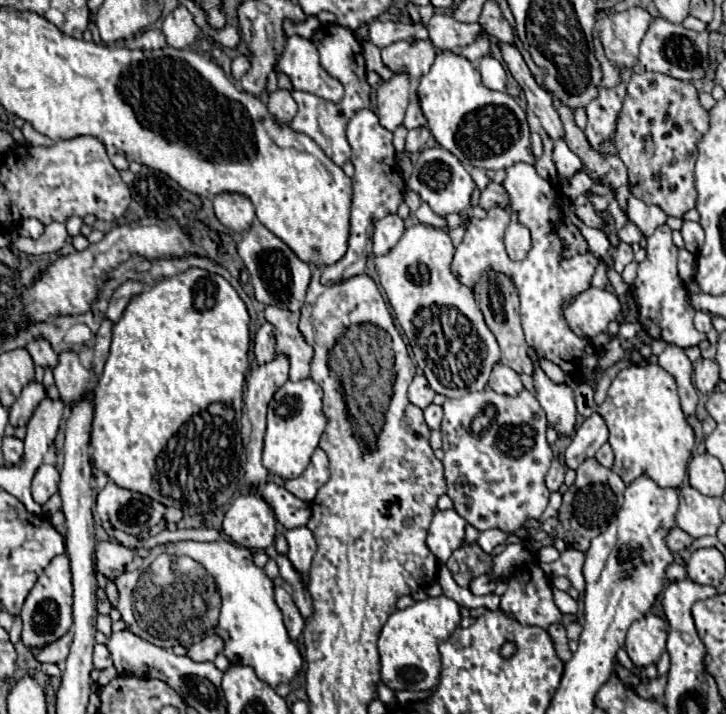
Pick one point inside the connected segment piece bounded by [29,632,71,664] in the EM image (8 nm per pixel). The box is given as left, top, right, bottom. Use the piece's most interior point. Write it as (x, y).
(55, 652)

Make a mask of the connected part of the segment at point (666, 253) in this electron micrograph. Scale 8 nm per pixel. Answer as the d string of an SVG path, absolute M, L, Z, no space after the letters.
M661 224L647 238L647 260L643 260L637 268L637 278L633 282L633 298L639 308L639 324L651 338L659 338L667 344L675 344L679 348L697 346L705 340L705 334L697 332L693 326L695 308L689 304L689 294L685 284L677 274L677 246L671 244L671 228Z

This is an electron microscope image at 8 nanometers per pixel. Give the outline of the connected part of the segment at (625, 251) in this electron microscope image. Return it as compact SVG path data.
M619 242L617 244L617 250L615 250L615 254L613 254L613 266L615 266L615 270L617 272L623 272L623 266L627 266L629 262L633 260L633 250L631 250L631 246L629 244L625 244L625 242Z

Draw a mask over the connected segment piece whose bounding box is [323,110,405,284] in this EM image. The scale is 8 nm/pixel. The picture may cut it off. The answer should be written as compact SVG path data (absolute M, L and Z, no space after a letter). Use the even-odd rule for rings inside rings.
M371 110L357 112L347 126L347 140L353 150L351 164L355 166L353 174L353 202L351 202L351 220L349 220L349 240L347 240L347 252L341 260L335 264L329 264L323 268L323 284L345 280L357 274L365 272L365 262L371 256L371 244L373 244L373 232L375 222L381 220L387 214L395 214L397 206L403 202L403 190L405 182L397 172L395 164L395 148L391 144L393 134L385 130L379 124L379 118Z

